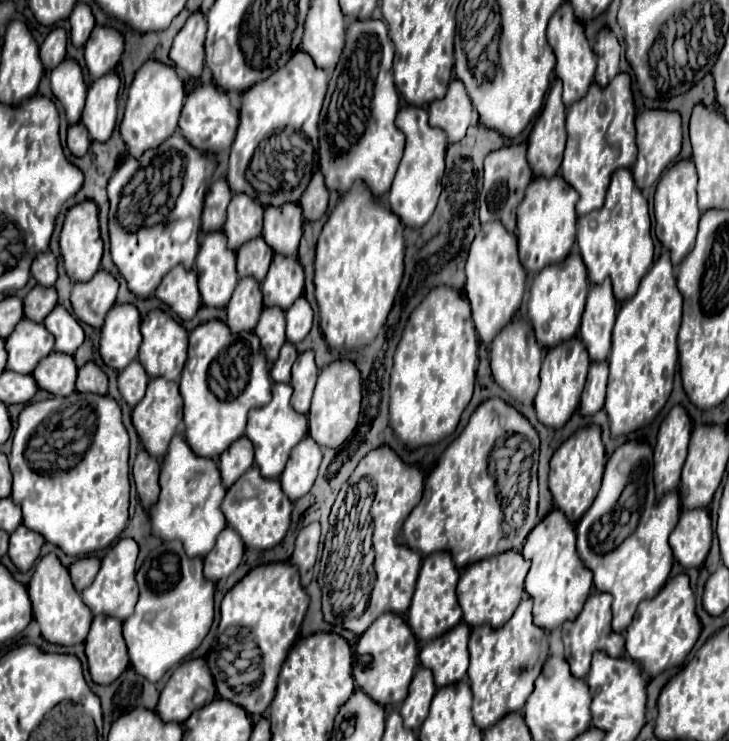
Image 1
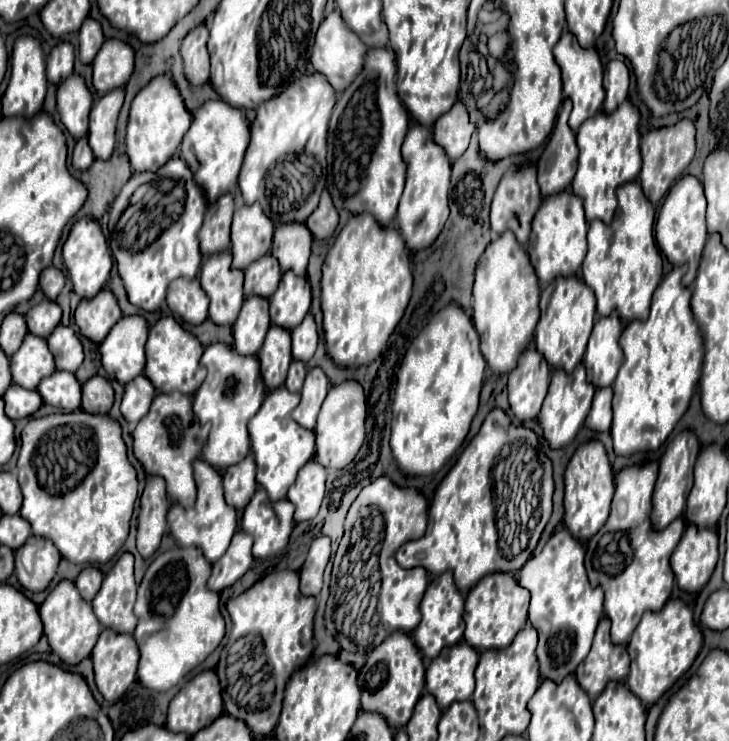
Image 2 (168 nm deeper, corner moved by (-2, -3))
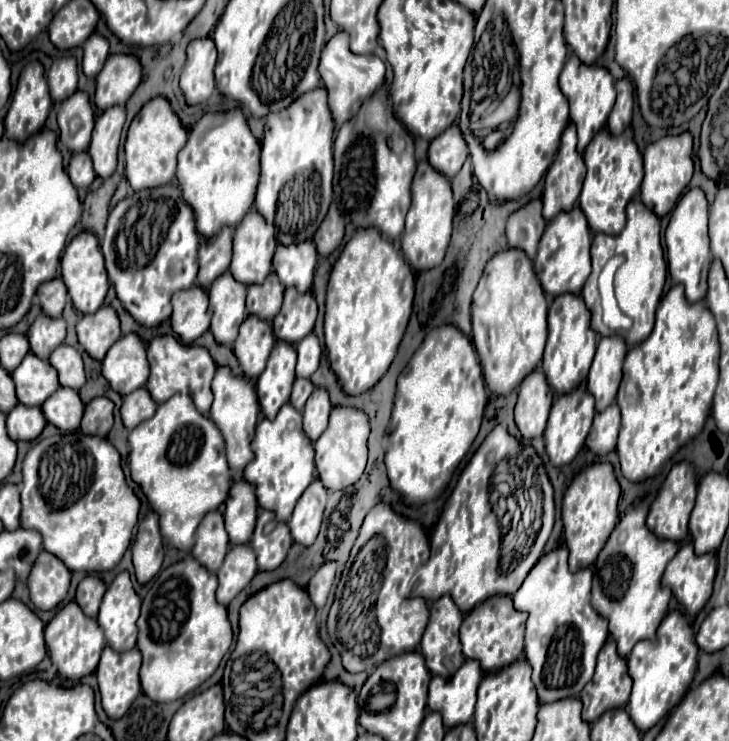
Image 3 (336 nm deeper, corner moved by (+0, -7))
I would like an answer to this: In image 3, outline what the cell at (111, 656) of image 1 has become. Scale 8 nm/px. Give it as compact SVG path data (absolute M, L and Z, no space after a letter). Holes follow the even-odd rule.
M109 645L103 649L95 675L99 681L103 709L111 719L119 719L121 715L125 715L129 703L133 703L133 699L141 693L139 667L141 667L139 649L123 653L111 649Z

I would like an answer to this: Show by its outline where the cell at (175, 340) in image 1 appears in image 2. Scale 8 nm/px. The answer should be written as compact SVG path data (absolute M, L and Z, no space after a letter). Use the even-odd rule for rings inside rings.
M163 317L149 331L145 375L147 379L151 379L153 387L159 393L181 391L185 395L193 395L205 379L205 371L199 365L201 355L203 355L203 345L199 343L199 339L187 333L173 317Z

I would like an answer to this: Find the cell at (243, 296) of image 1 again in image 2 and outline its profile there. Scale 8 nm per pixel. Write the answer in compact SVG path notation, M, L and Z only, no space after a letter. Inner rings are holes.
M263 297L245 299L239 319L233 325L233 349L239 355L257 355L269 327L269 301Z

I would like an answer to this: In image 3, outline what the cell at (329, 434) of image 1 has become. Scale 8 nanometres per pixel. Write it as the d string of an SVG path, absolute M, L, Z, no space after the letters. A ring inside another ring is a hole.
M333 407L329 415L329 427L315 441L315 467L319 479L327 489L345 489L353 485L367 463L367 437L369 437L369 419L361 409L355 407Z

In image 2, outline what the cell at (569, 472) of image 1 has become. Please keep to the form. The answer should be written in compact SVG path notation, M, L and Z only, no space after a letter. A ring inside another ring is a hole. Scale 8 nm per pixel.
M589 441L581 445L575 455L571 457L567 469L565 469L565 517L563 525L571 531L575 539L589 541L607 521L611 499L615 493L613 483L613 469L609 465L605 447L601 441Z

